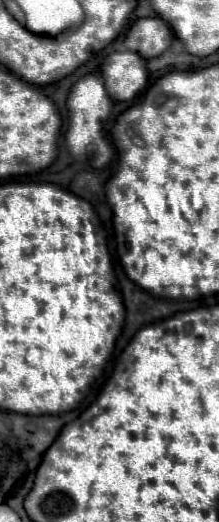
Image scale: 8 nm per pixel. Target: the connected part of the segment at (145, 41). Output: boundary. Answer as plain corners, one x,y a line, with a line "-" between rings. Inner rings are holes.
146,17
130,27
124,45
142,59
152,59
162,55
170,47
170,41
172,31
168,29
168,23
160,21
160,17

